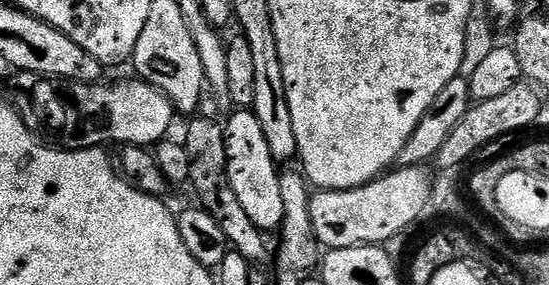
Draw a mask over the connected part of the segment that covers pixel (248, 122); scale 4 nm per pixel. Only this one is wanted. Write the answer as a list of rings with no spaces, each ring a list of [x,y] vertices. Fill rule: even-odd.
[[[237,109],[224,120],[223,126],[225,129],[225,144],[227,145],[227,177],[229,178],[231,189],[235,189],[235,197],[239,197],[239,205],[243,205],[243,210],[247,213],[247,217],[251,217],[251,221],[255,223],[258,229],[266,233],[276,232],[280,228],[283,221],[283,213],[285,212],[283,209],[283,197],[279,197],[279,181],[281,176],[279,174],[279,165],[271,157],[271,149],[267,149],[267,137],[263,137],[263,128],[259,126],[259,117],[255,117],[252,110]]]

